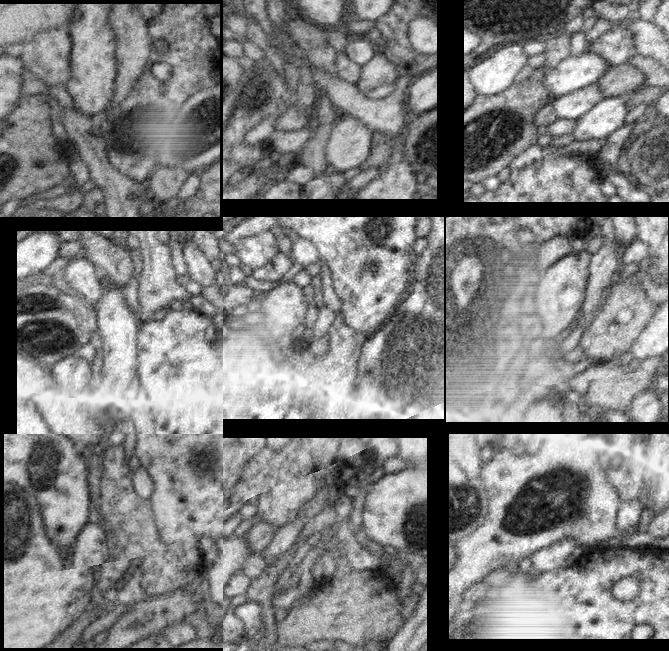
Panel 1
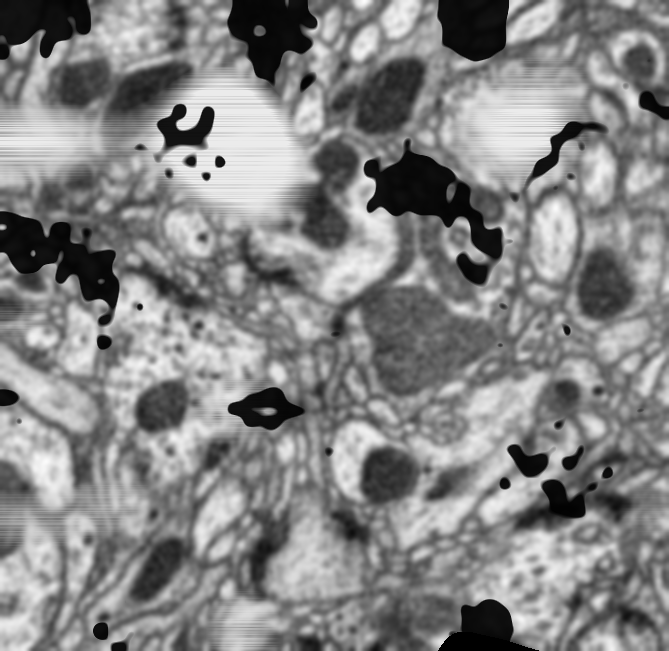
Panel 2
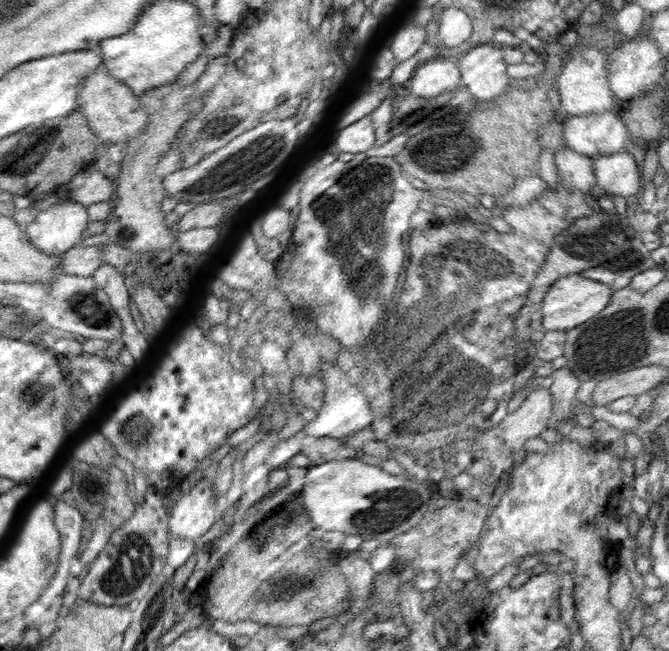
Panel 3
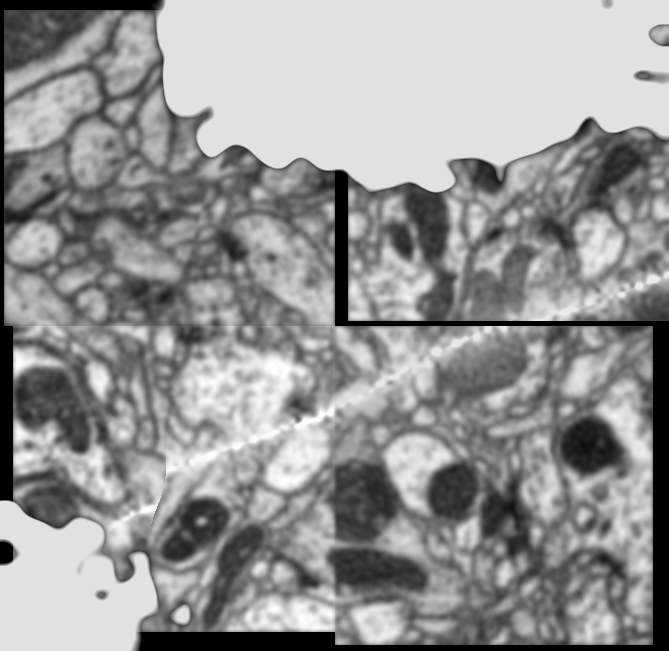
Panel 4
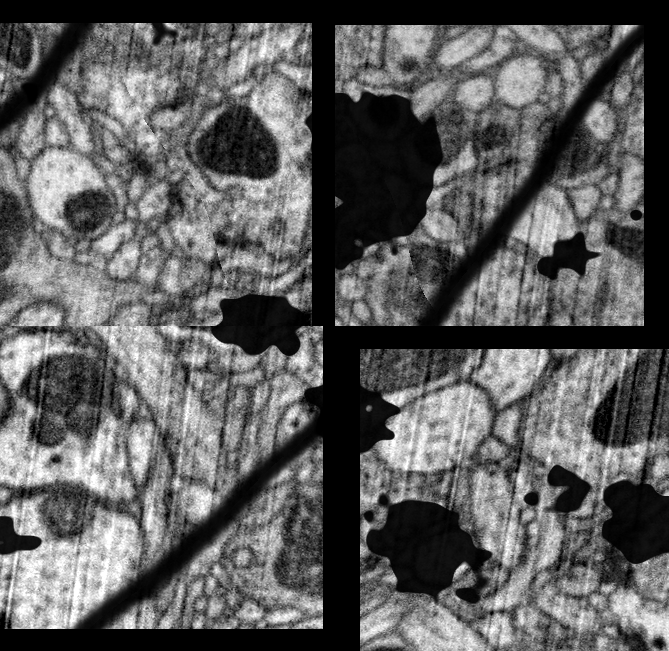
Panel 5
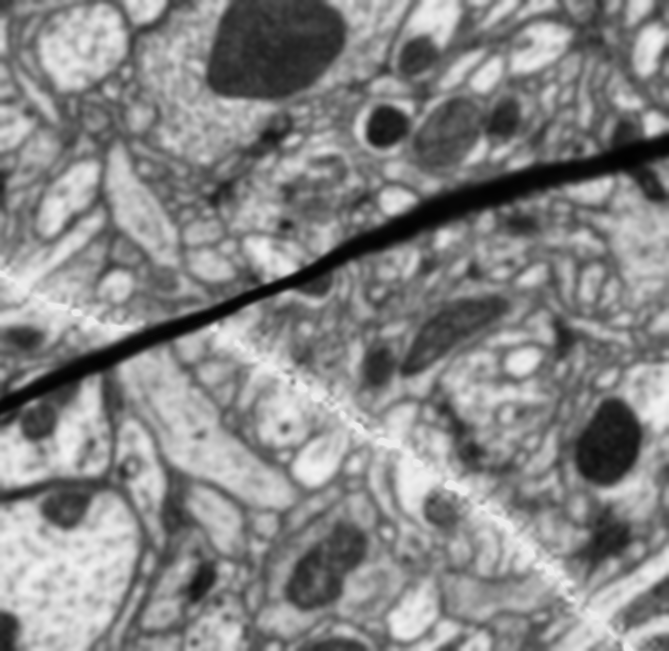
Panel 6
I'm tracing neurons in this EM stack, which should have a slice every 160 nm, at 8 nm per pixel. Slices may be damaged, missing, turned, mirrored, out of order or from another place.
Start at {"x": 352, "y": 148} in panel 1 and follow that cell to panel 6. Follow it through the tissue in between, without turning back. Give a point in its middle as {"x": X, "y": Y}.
{"x": 399, "y": 204}

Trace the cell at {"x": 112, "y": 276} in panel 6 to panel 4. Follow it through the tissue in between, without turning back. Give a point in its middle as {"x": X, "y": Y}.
{"x": 92, "y": 303}

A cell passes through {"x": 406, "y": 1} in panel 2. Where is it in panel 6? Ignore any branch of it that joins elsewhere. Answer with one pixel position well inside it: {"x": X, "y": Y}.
{"x": 537, "y": 45}

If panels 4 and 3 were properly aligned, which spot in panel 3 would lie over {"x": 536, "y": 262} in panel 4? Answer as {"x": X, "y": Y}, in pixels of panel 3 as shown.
{"x": 506, "y": 279}

